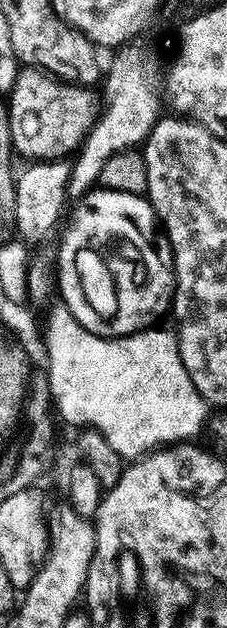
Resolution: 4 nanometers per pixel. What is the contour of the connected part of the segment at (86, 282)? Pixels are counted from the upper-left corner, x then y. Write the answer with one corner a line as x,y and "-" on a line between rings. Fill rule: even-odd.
93,188
79,199
77,206
80,207
73,212
72,223
63,227
60,258
58,254
58,294
64,297
63,305
82,328
104,338
126,338
139,330
155,327
159,323
156,321
172,308
170,296
176,292
176,263
172,261
167,237
155,234
158,226
151,205
140,196

